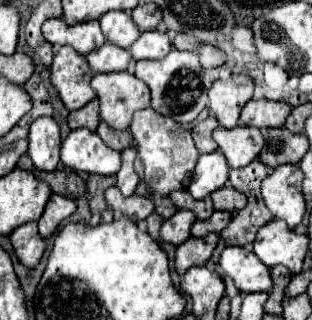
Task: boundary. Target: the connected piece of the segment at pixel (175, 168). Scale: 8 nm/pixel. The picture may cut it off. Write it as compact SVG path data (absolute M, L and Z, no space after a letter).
M143 108L135 112L131 122L131 132L133 138L137 140L139 158L143 160L145 166L145 182L153 192L167 196L173 190L183 190L189 186L199 158L199 150L193 144L189 124L179 124L169 116L155 112L153 108Z

